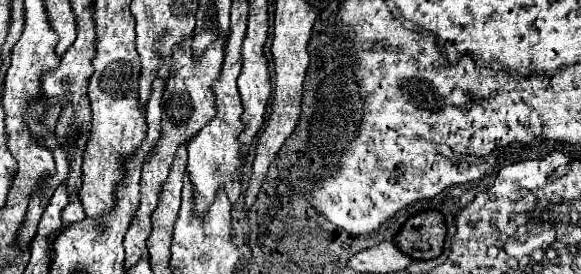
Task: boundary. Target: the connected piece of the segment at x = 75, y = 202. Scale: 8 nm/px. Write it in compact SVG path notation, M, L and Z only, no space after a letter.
M73 197L73 199L71 199L71 203L69 203L69 207L65 207L65 213L63 213L63 225L85 219L85 215L83 215L83 213L85 213L85 211L83 211L83 207L81 207L79 199L77 199L77 197Z

